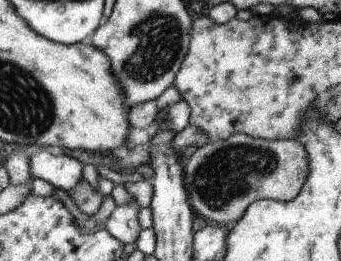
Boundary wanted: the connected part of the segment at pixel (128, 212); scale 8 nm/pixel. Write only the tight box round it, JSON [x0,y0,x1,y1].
[105,198,141,245]

